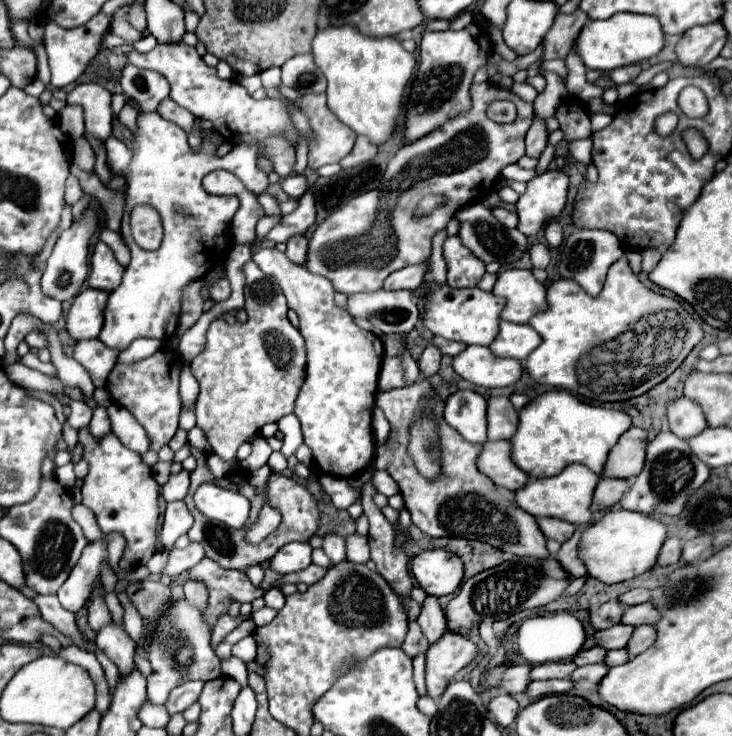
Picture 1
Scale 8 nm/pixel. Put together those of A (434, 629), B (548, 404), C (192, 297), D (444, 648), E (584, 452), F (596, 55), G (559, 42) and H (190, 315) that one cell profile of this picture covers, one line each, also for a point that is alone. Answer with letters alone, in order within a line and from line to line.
A
B E
C H
D
F
G

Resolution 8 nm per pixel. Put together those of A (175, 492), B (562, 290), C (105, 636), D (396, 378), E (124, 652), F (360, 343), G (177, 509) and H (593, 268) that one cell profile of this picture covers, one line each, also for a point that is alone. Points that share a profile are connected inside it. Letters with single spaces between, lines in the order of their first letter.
A
B
C E
D
F
G
H

